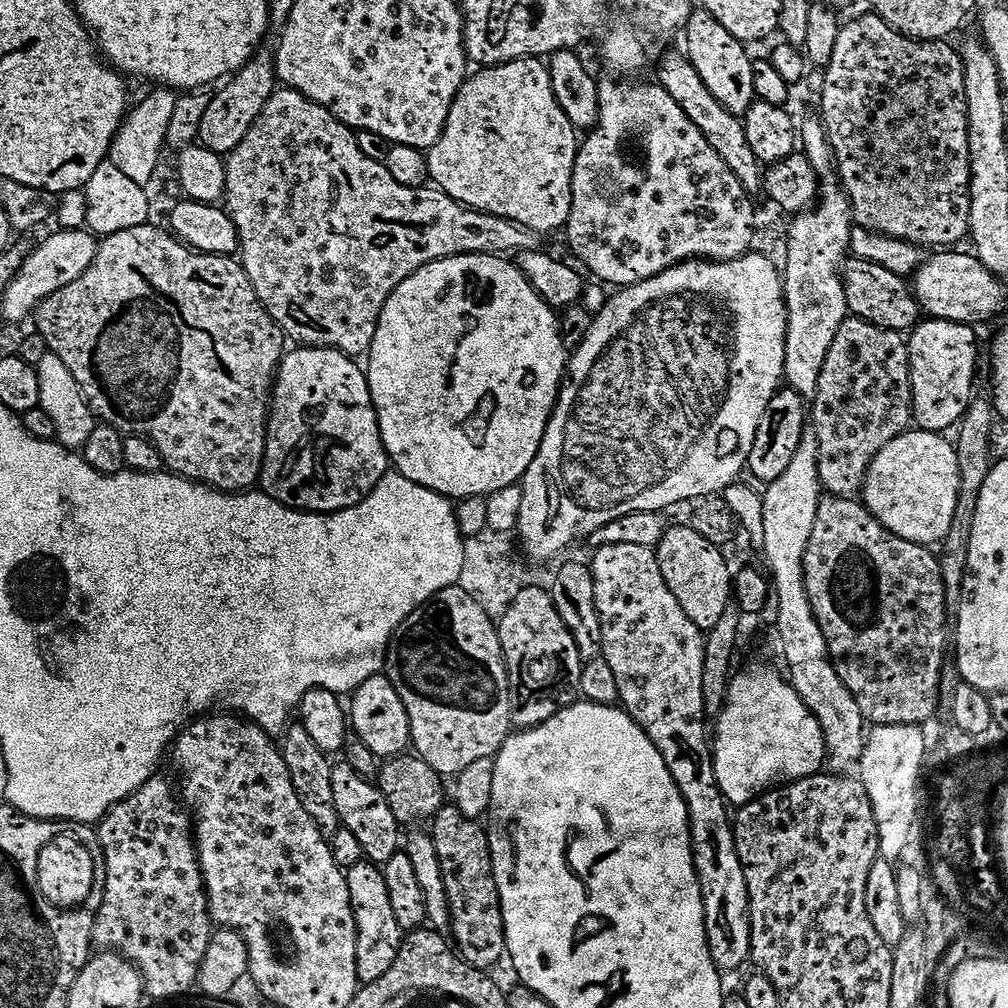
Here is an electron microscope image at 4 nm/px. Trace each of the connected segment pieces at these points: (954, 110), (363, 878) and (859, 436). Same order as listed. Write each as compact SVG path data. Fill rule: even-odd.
M880 32L880 36L872 36L868 44L864 44L864 68L856 72L856 80L852 80L852 88L848 88L848 96L844 96L844 104L836 108L836 124L832 124L832 132L827 135L827 143L835 152L835 166L843 191L847 193L852 206L855 223L868 228L872 233L889 236L891 239L904 240L908 244L923 246L928 250L935 246L956 246L960 239L969 235L971 224L971 142L969 140L968 93L966 92L966 69L961 53L950 46L947 39L912 40L902 34L888 36L888 32Z
M361 862L347 869L348 889L352 899L352 913L356 919L356 958L361 985L375 985L385 974L399 953L402 933L390 910L390 894L386 890L384 873L371 862Z
M849 315L842 322L841 330L830 348L825 365L821 368L818 378L817 394L810 406L816 409L816 424L824 420L828 428L828 456L836 456L836 460L844 460L844 456L860 456L860 460L872 460L894 438L904 435L913 427L912 419L912 373L908 358L909 345L905 337L899 332L892 332L889 328L880 328L868 320L861 320L859 316Z

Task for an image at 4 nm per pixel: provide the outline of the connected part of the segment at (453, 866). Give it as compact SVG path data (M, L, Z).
M453 804L441 805L431 824L433 828L430 828L430 835L444 874L443 888L446 890L449 929L450 934L453 934L451 937L457 953L469 964L499 965L507 953L507 948L487 831L479 821L464 817Z

